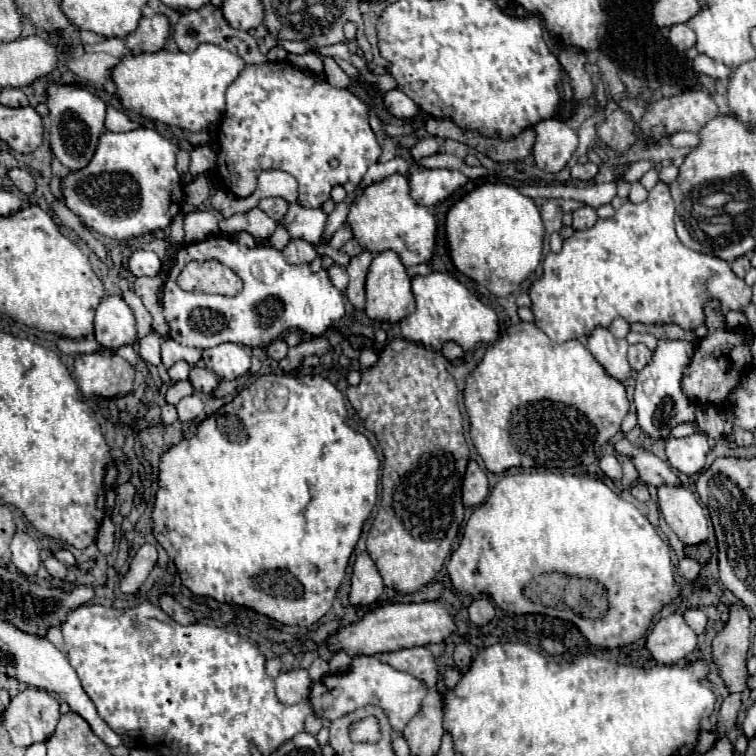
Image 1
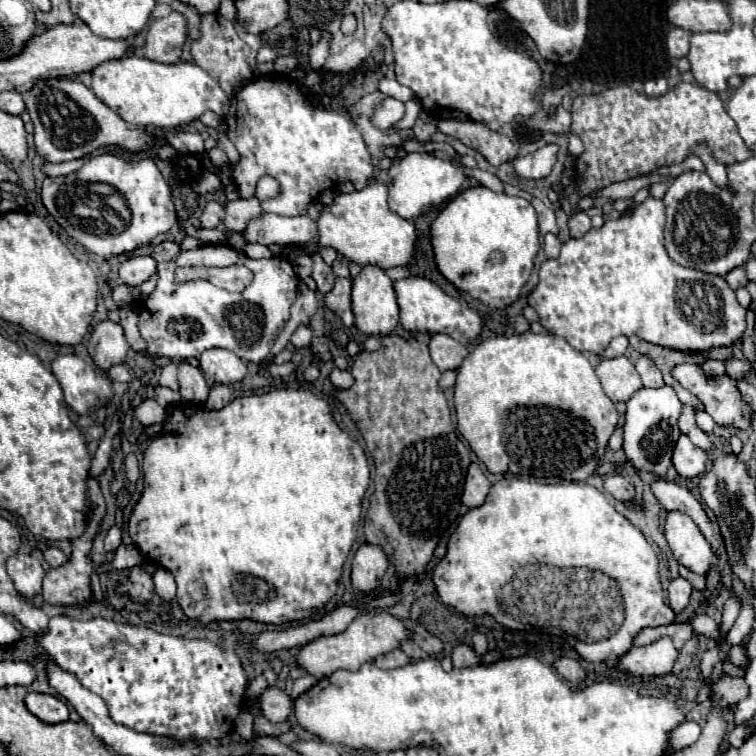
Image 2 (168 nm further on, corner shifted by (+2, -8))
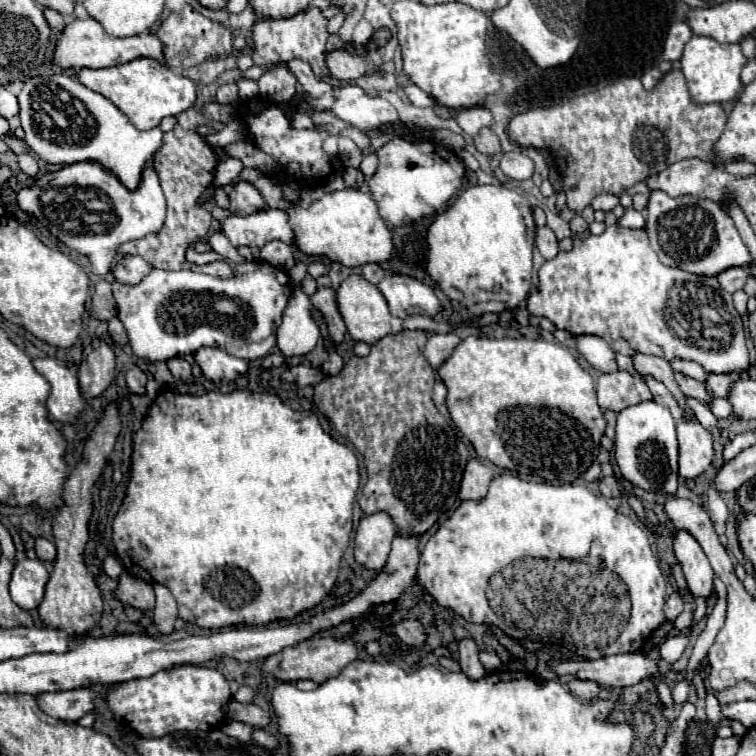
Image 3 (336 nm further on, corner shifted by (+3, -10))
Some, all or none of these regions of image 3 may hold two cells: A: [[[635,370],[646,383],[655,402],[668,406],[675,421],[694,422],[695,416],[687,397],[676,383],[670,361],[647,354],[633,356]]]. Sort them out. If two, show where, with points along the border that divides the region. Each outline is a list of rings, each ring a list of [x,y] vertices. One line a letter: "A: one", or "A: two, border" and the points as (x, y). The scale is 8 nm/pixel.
A: two, border (641, 375), (649, 373), (665, 386), (682, 411), (681, 420)

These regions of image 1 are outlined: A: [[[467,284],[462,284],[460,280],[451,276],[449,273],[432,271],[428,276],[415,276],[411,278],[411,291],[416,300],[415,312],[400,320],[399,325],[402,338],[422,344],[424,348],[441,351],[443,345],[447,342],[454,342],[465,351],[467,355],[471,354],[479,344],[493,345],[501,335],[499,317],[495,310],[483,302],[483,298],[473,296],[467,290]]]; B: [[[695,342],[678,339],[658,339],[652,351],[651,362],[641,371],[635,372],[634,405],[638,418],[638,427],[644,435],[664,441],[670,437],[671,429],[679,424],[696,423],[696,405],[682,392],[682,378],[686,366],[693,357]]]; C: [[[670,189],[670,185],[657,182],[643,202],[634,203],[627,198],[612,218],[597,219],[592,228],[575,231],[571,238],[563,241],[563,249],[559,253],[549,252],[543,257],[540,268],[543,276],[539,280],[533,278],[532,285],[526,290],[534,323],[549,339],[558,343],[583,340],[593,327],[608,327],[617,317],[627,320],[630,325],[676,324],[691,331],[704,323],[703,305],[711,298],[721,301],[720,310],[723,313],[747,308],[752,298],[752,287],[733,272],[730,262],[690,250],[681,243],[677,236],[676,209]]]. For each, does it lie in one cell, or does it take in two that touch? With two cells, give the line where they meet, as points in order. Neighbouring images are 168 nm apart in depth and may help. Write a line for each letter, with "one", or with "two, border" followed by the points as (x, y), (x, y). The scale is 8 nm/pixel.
A: one
B: one
C: one

